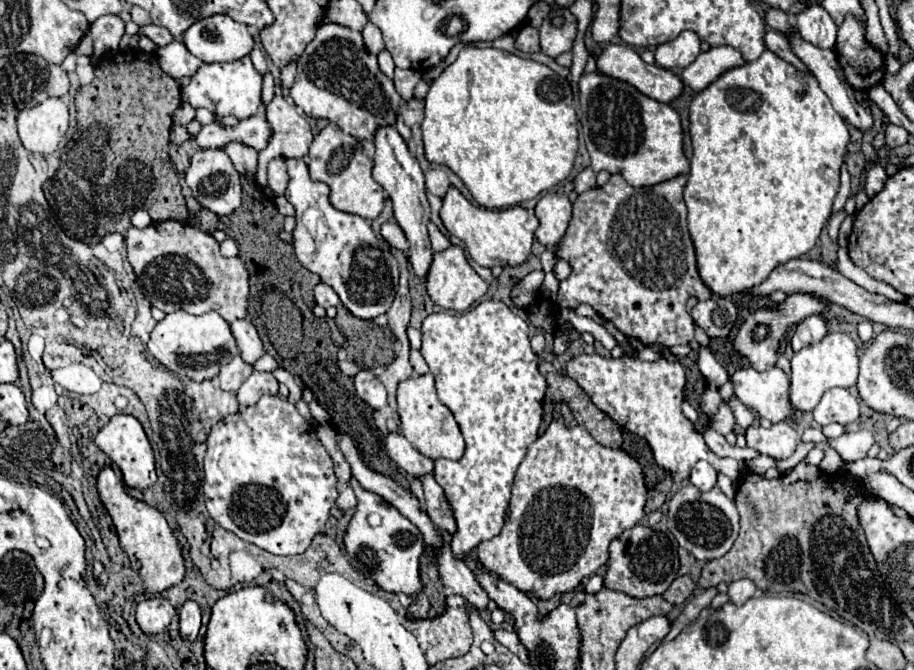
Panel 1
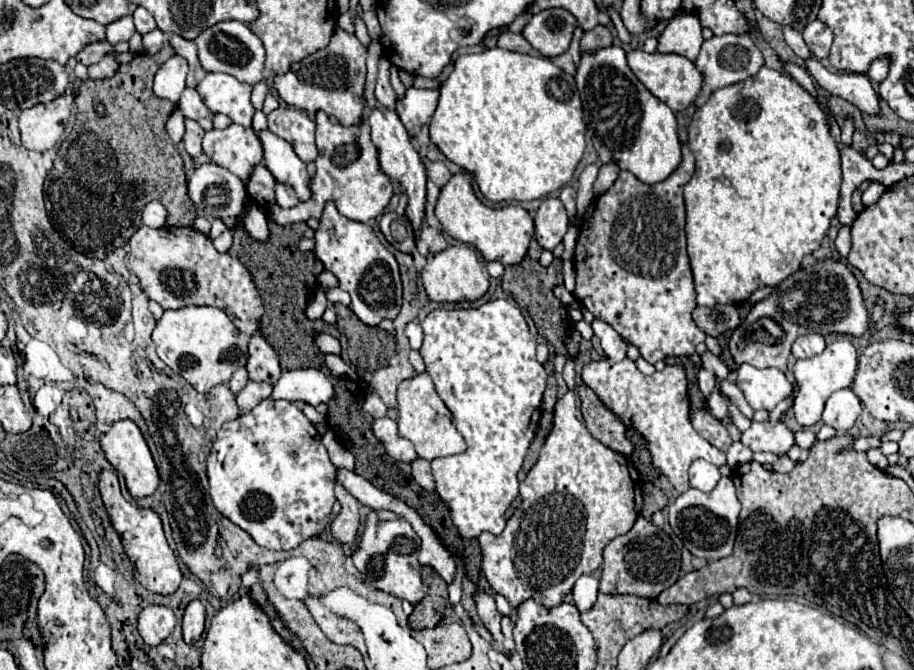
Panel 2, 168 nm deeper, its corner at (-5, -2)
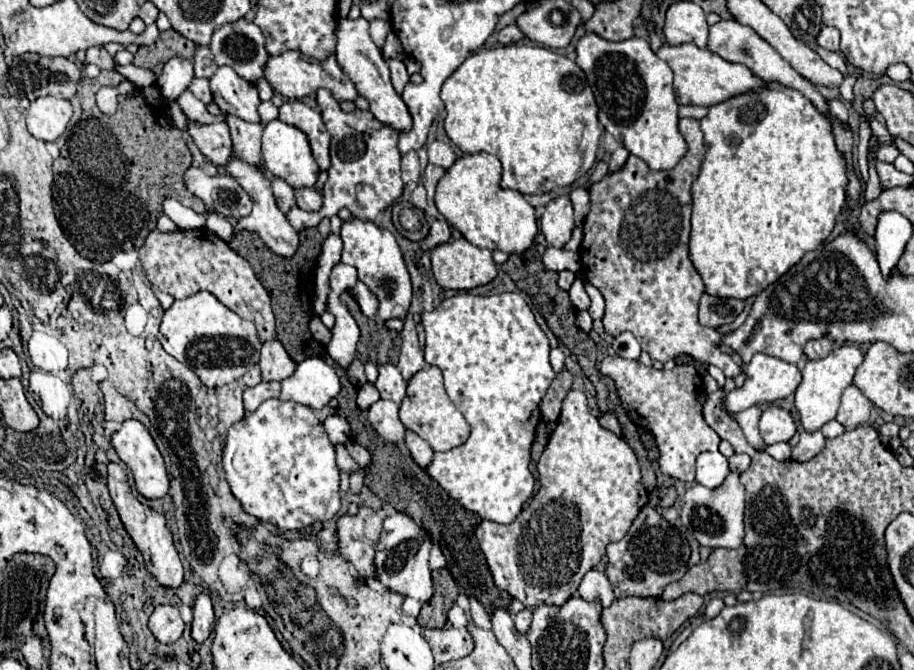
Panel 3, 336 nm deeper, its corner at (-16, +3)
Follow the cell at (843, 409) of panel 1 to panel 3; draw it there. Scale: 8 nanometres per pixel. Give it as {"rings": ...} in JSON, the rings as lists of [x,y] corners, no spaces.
{"rings":[[[850,385],[844,389],[842,405],[838,409],[836,421],[842,423],[846,429],[854,429],[870,419],[870,411],[872,411],[872,403],[862,395],[858,387]]]}

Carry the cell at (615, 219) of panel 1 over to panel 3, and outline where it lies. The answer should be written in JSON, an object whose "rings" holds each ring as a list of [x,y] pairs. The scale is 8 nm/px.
{"rings":[[[680,119],[678,129],[686,139],[688,151],[674,169],[652,171],[646,161],[630,155],[618,171],[608,173],[598,183],[590,185],[590,213],[584,219],[584,235],[580,243],[582,275],[602,293],[606,301],[602,325],[608,335],[616,337],[624,331],[630,331],[640,341],[642,351],[648,351],[652,359],[666,363],[678,355],[690,355],[704,365],[720,367],[726,377],[734,379],[742,367],[738,367],[730,355],[720,351],[720,333],[698,323],[698,301],[704,293],[704,283],[688,257],[692,211],[690,187],[700,173],[700,165],[706,155],[706,143],[698,119]]]}

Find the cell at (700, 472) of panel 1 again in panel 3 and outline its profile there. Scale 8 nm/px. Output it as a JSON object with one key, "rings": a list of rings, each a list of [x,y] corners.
{"rings":[[[706,451],[700,453],[696,459],[696,481],[708,489],[718,487],[726,475],[730,473],[728,469],[728,459],[720,451]]]}

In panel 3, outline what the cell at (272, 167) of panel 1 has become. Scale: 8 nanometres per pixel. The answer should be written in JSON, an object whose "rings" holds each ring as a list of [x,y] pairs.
{"rings":[[[298,189],[296,191],[296,203],[304,211],[320,211],[322,195],[316,189]]]}

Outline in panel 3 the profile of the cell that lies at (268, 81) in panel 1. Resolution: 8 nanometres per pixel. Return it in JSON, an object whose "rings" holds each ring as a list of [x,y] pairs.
{"rings":[[[264,101],[260,107],[258,107],[258,113],[260,113],[260,123],[268,123],[272,119],[278,117],[278,107],[272,103],[272,101]]]}

